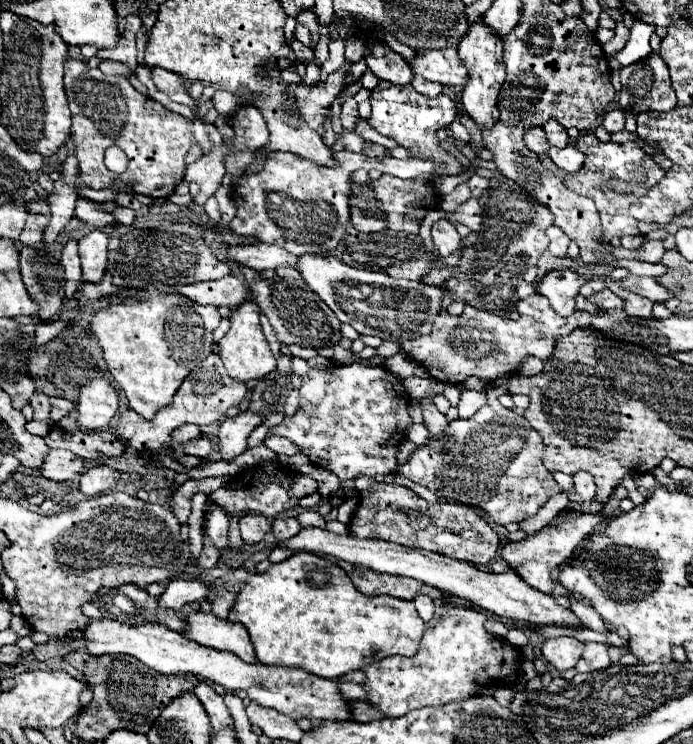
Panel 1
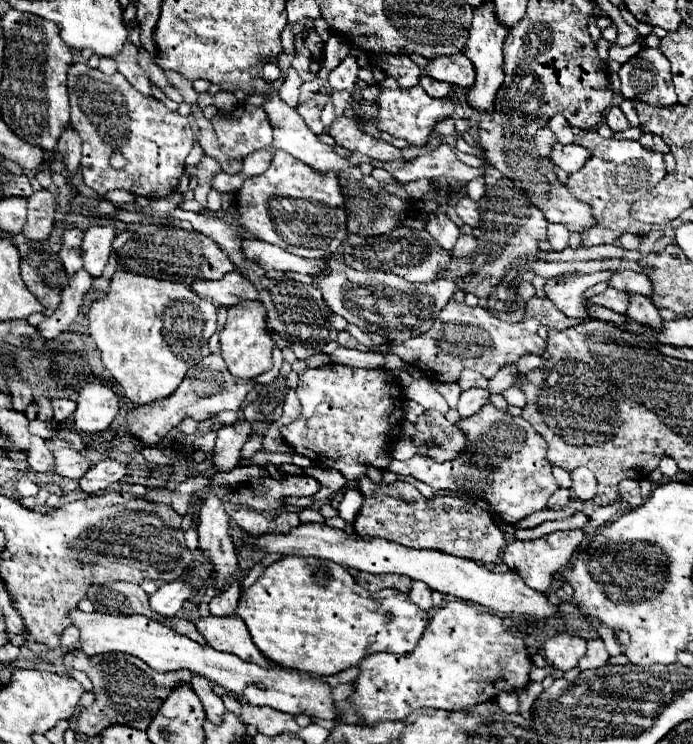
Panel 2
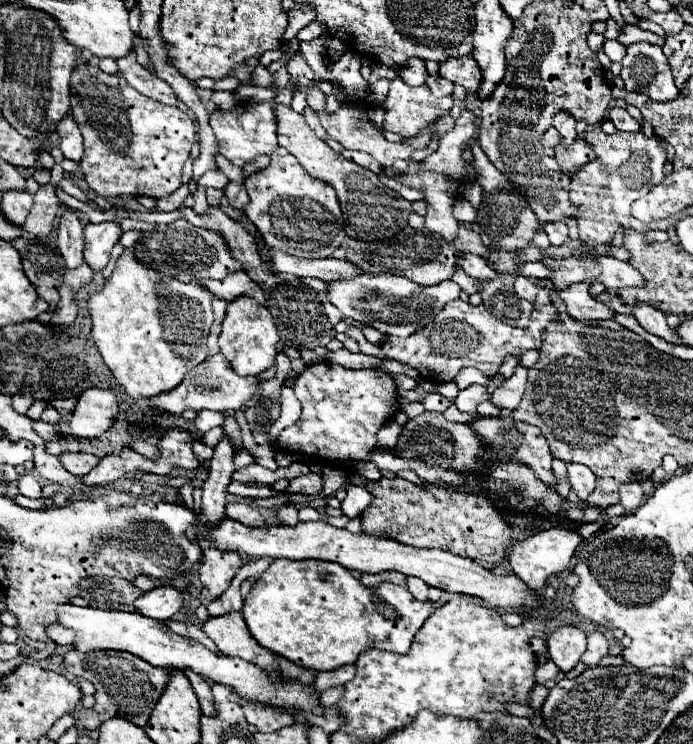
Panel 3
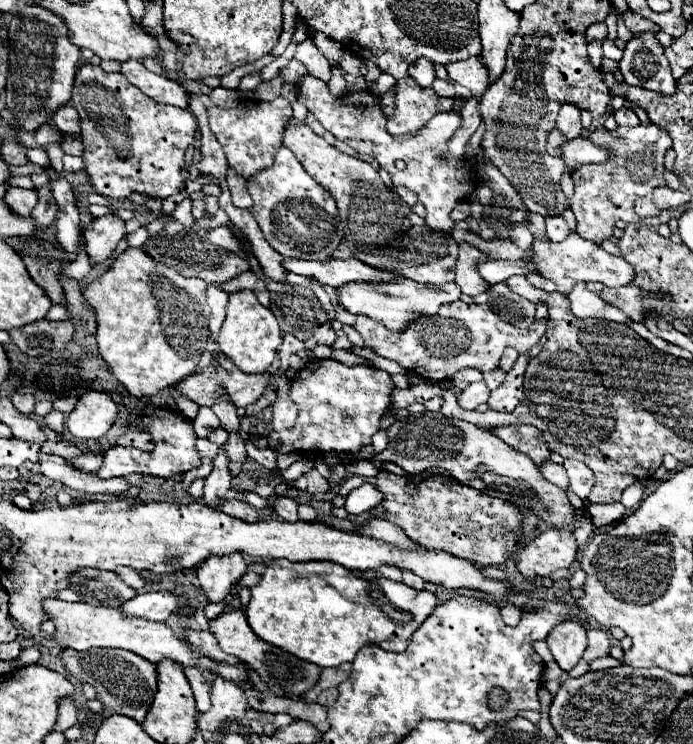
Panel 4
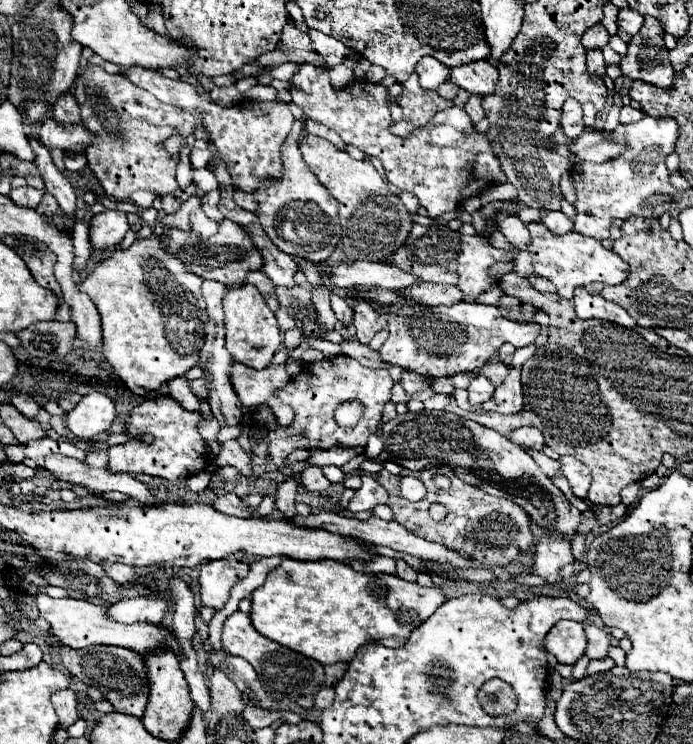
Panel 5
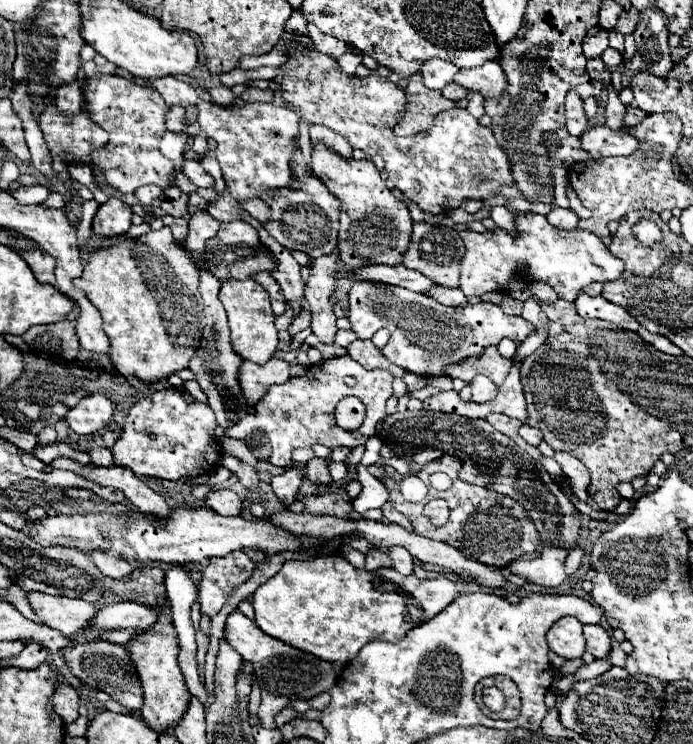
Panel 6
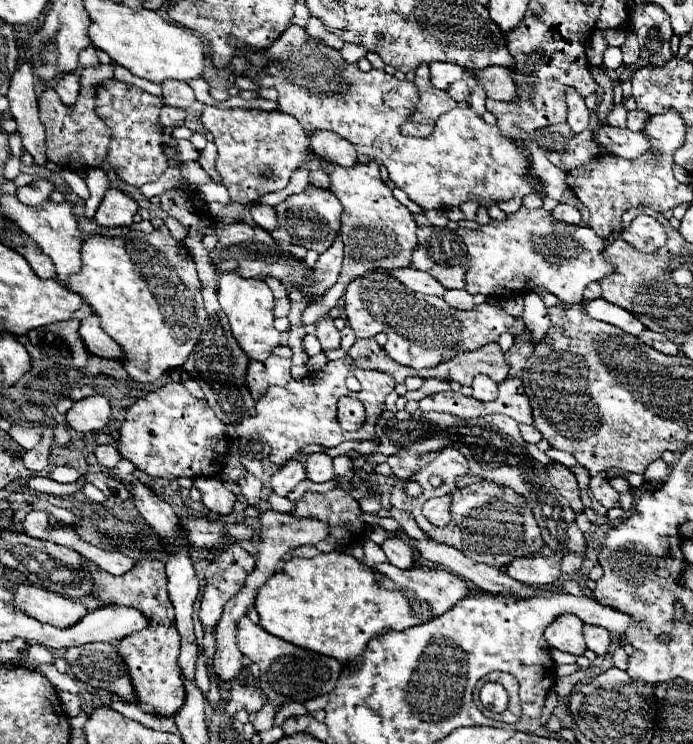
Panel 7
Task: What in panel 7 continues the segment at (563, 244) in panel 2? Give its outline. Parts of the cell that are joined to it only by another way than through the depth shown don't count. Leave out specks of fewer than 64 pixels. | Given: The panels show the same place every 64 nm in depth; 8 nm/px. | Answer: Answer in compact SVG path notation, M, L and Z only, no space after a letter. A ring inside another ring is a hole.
M558 204L550 216L558 222L566 222L566 224L582 224L582 216L580 212L574 208L574 206L568 206L568 204Z

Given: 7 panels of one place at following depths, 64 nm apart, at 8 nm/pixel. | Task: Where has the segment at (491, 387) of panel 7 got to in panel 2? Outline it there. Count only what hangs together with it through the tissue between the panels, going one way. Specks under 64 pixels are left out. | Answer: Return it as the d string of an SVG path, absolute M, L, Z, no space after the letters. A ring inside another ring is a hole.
M480 388L464 390L460 394L460 402L458 402L456 410L460 412L462 418L468 418L468 416L476 414L476 410L480 410L488 402L488 396L490 396L488 390L480 390Z

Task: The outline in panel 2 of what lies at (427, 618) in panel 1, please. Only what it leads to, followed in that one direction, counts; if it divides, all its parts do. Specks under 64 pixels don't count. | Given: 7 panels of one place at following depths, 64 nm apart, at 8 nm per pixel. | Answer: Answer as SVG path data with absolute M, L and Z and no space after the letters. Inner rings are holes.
M416 580L416 582L412 584L412 590L410 590L410 600L412 600L416 606L420 606L420 610L428 612L428 610L434 606L430 594L432 594L432 590L430 590L428 586L424 586L424 582L418 582L418 580Z

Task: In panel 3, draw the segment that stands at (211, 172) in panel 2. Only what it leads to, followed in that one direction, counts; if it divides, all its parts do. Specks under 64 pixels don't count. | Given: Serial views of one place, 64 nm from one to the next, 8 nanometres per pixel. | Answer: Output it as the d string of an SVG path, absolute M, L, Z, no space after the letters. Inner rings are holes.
M198 186L198 190L194 192L194 212L196 214L204 214L208 210L208 204L206 204L206 188L204 186Z

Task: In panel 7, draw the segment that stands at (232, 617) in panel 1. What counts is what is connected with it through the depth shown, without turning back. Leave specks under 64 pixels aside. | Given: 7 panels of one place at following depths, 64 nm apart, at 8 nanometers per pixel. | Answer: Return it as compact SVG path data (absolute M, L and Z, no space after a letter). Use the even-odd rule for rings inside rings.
M328 552L310 560L288 560L284 570L272 574L258 590L254 608L266 632L346 664L358 658L374 636L424 624L450 610L468 594L466 582L444 570L430 570L424 566L396 570L392 564L370 568L350 554Z

